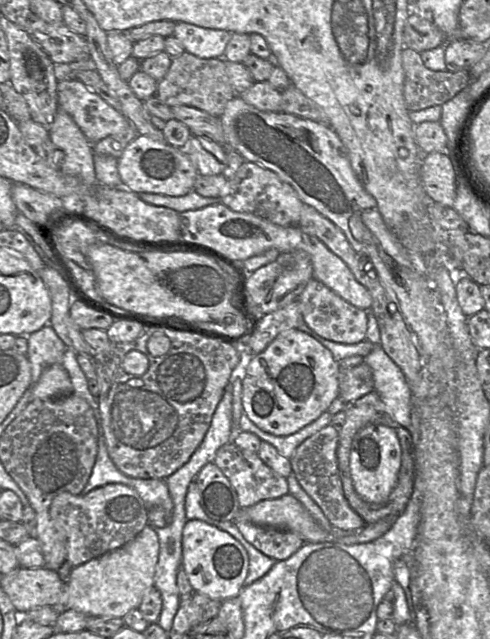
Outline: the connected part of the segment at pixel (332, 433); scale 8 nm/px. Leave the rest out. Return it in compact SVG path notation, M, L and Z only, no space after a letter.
M328 425L303 441L290 458L292 473L300 486L319 506L330 525L344 531L360 530L366 524L347 501L339 476L337 447L338 432Z

